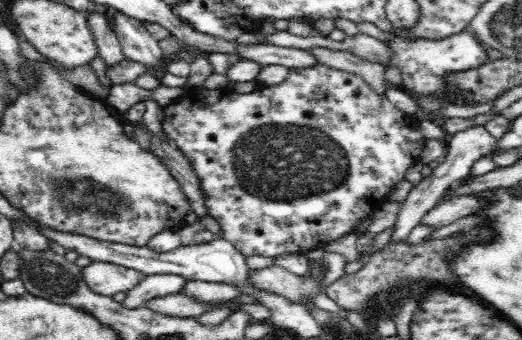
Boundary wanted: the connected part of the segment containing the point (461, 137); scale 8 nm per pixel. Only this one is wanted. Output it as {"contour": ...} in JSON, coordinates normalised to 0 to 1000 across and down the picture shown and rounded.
{"contour":[[[910,374],[891,388],[879,388],[868,403],[854,409],[856,447],[852,465],[843,471],[841,485],[828,503],[826,515],[812,521],[807,535],[784,565],[784,574],[768,600],[768,615],[761,624],[753,647],[753,674],[743,715],[761,721],[772,715],[780,694],[805,659],[807,641],[830,615],[849,585],[854,559],[874,532],[893,524],[906,491],[906,479],[929,456],[941,456],[944,432],[952,426],[954,406],[929,382],[929,374]]]}

